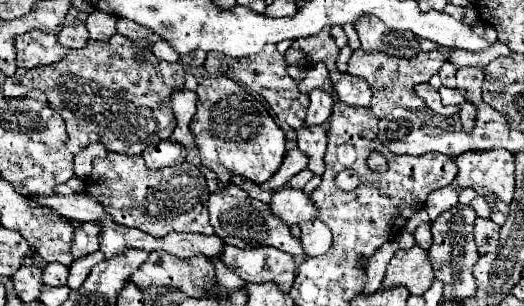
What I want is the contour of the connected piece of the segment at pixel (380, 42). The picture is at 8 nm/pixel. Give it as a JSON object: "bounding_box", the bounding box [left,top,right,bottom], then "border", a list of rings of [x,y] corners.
{"bounding_box":[355,16,419,60],"border":[[[363,16],[355,24],[355,30],[361,40],[361,48],[367,52],[387,52],[387,56],[411,60],[419,52],[419,40],[411,32],[395,32],[387,28],[375,16]]]}

